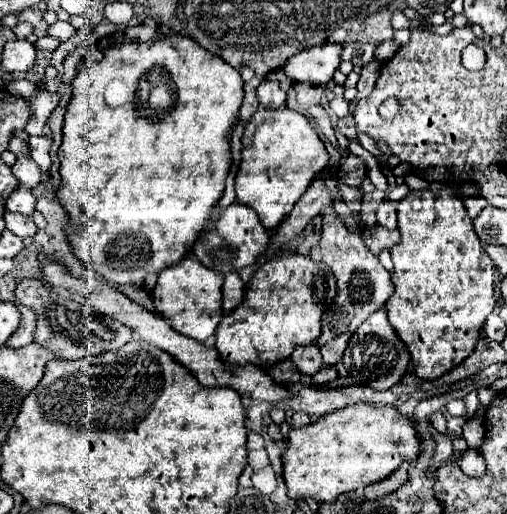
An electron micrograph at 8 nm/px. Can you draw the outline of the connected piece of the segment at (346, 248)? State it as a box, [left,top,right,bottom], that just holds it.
[310,208,392,366]

